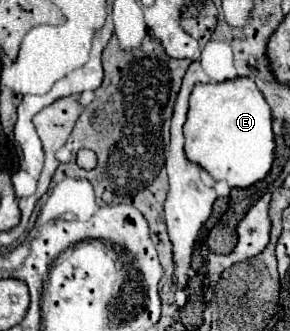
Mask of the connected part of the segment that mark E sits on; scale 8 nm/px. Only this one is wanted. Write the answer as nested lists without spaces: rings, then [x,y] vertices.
[[[236,77],[222,83],[198,83],[190,95],[190,111],[184,123],[186,157],[204,167],[216,181],[226,181],[230,187],[250,187],[264,179],[274,161],[272,115],[266,99],[250,77]]]

